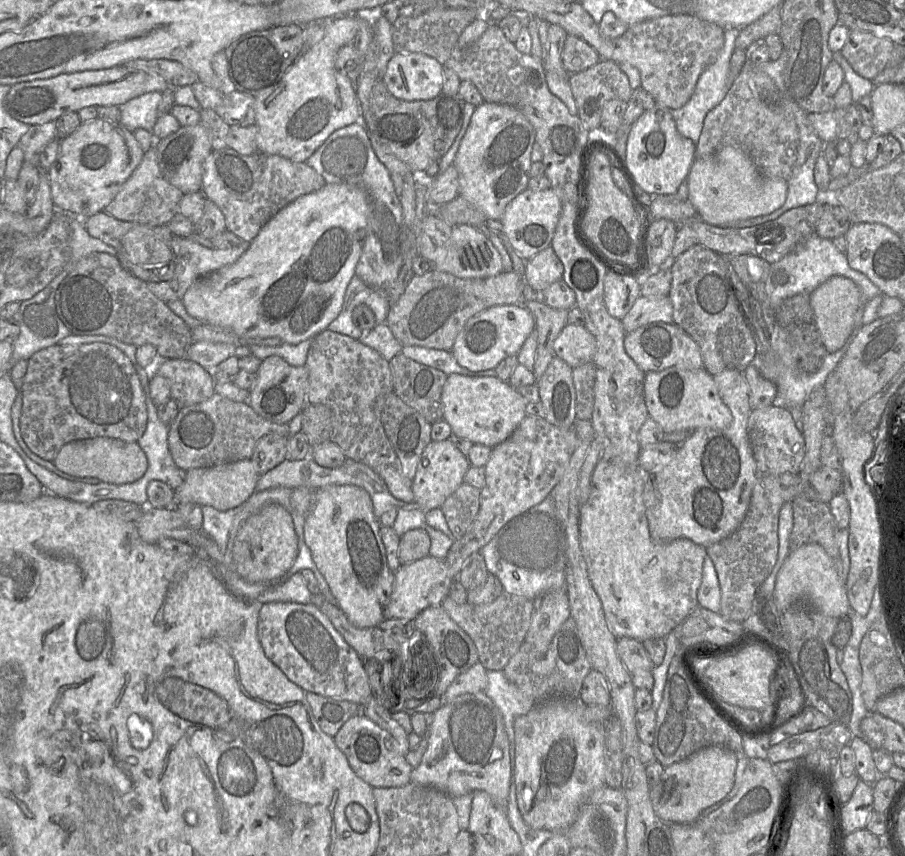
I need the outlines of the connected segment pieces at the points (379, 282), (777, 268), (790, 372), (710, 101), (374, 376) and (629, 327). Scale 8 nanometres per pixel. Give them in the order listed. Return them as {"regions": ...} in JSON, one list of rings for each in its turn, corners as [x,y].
{"regions":[[[[361,121],[334,131],[324,143],[307,159],[306,163],[323,177],[326,183],[342,183],[359,187],[365,191],[370,206],[370,227],[364,240],[355,275],[366,284],[387,290],[396,281],[402,266],[401,236],[403,233],[403,211],[395,192],[390,173],[376,156],[370,134]]],[[[816,234],[798,244],[794,251],[781,260],[771,264],[765,282],[765,293],[771,307],[777,309],[784,299],[796,294],[810,295],[818,286],[836,275],[849,278],[858,285],[862,292],[863,306],[873,297],[882,294],[880,289],[866,275],[850,267],[846,253],[839,251],[832,239],[822,238]]],[[[777,321],[768,327],[768,335],[771,350],[768,353],[763,353],[762,356],[757,356],[756,349],[756,356],[751,364],[758,369],[764,378],[776,384],[778,392],[773,404],[776,406],[787,406],[788,408],[801,408],[815,388],[823,387],[828,375],[836,369],[854,338],[854,336],[851,335],[840,350],[829,353],[818,371],[805,373],[797,368],[797,354],[793,348],[790,347],[788,332],[786,332]]],[[[724,29],[724,45],[714,63],[709,65],[701,73],[695,90],[688,102],[681,108],[670,109],[670,113],[676,123],[677,130],[681,135],[691,139],[695,143],[698,141],[706,115],[715,108],[728,93],[732,82],[730,82],[730,60],[735,50],[735,41],[741,29]]],[[[324,330],[312,339],[305,366],[308,370],[306,403],[330,408],[331,441],[341,448],[346,459],[363,463],[374,470],[393,497],[412,504],[412,480],[403,475],[401,462],[384,431],[379,414],[375,412],[378,397],[394,392],[389,361],[357,339]]],[[[640,295],[629,312],[621,319],[626,333],[653,322],[673,323],[673,306],[668,296]]]]}

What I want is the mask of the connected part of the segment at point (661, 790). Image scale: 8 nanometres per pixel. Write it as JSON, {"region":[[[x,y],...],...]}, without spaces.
{"region":[[[720,746],[702,748],[683,761],[664,768],[659,781],[651,786],[650,798],[653,809],[663,821],[694,823],[704,810],[719,802],[731,791],[738,754]]]}

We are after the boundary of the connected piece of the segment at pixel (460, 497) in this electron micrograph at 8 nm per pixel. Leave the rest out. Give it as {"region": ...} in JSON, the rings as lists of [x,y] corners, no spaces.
{"region":[[[462,483],[442,504],[441,511],[454,540],[461,538],[473,524],[480,509],[480,492]]]}

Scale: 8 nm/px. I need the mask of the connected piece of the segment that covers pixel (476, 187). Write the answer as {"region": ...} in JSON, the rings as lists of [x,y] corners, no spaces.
{"region":[[[484,102],[475,108],[453,165],[459,176],[459,195],[480,208],[486,218],[500,220],[507,204],[528,188],[535,130],[517,108]]]}

